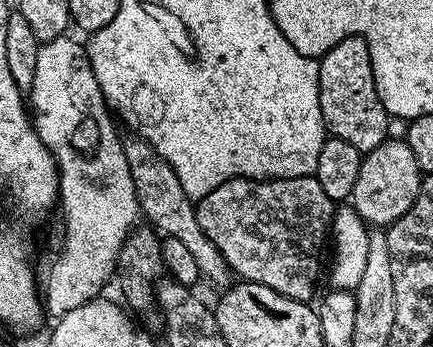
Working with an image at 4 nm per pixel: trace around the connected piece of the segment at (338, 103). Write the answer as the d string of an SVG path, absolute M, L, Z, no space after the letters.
M347 37L330 47L319 62L320 110L325 130L333 137L346 139L346 143L358 147L361 154L389 140L390 118L376 90L368 44L361 37Z

